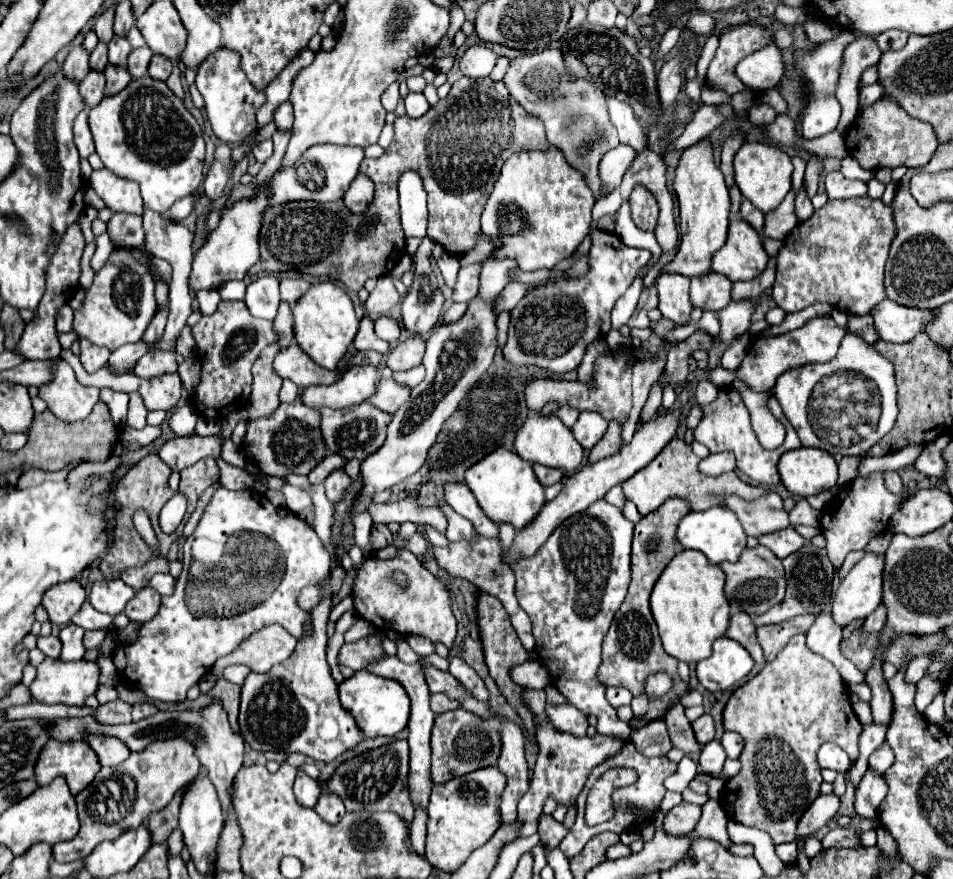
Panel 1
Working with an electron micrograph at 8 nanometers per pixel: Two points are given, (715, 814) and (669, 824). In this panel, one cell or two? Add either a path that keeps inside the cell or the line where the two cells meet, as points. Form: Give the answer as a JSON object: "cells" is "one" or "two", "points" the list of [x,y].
{"cells":"two","points":[[693,834],[696,824],[700,821],[702,807]]}

